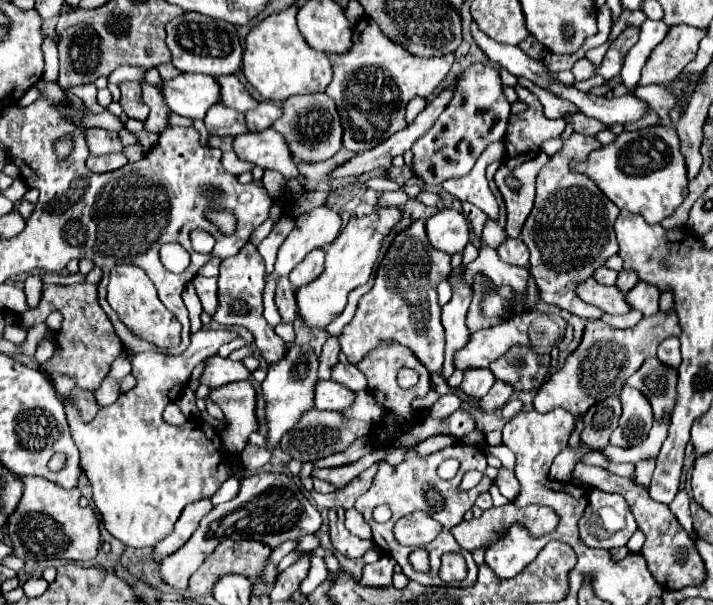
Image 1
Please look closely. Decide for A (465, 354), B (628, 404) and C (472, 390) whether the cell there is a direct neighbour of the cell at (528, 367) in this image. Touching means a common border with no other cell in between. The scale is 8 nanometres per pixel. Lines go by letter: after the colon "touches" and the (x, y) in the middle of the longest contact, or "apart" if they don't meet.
A: touches (508, 348)
B: apart
C: touches (492, 374)

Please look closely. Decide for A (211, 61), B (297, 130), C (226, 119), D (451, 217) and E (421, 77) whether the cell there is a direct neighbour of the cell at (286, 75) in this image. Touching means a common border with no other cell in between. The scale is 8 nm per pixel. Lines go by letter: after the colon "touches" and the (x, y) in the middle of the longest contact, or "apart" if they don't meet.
A: touches (241, 58)
B: touches (303, 94)
C: apart
D: apart
E: touches (331, 73)

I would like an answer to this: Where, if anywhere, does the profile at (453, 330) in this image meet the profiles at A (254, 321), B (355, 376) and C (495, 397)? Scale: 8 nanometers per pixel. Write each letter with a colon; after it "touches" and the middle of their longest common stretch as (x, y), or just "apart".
A: apart
B: apart
C: apart

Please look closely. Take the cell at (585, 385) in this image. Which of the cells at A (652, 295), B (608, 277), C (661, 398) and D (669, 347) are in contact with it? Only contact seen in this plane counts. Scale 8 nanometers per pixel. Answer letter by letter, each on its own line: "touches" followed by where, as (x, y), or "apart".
A: touches (652, 314)
B: apart
C: touches (638, 368)
D: touches (663, 339)

